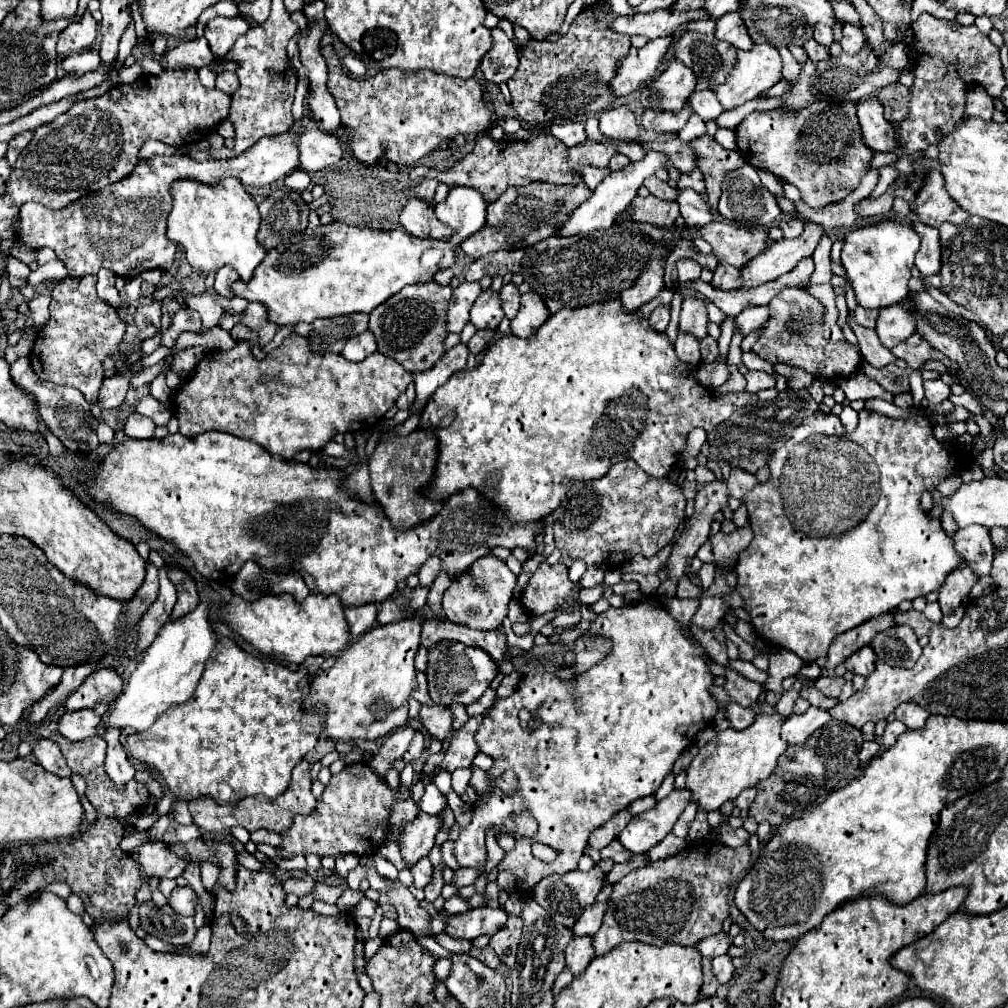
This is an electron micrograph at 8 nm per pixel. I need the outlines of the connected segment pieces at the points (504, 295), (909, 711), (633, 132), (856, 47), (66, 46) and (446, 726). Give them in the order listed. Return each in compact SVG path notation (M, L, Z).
M513 282L505 284L505 286L501 288L499 296L501 296L501 300L503 300L503 312L505 312L505 316L507 316L509 320L513 320L515 314L517 314L517 310L519 310L519 298L521 298L517 286L515 286Z
M905 702L905 704L901 704L901 706L895 710L895 716L897 716L897 720L901 720L909 730L919 730L919 728L925 726L925 720L927 720L929 714L927 714L921 706L917 706L917 704L913 704L913 702Z
M619 106L619 108L611 108L599 114L599 130L605 136L611 136L613 140L633 144L637 142L641 128L637 124L635 114L629 108Z
M845 24L843 26L843 38L841 38L841 48L845 50L845 54L859 54L865 48L865 34L863 30Z
M89 10L81 16L79 22L71 22L61 34L57 42L57 52L61 56L69 56L75 52L85 50L89 44L93 44L97 36L97 20L91 16Z
M431 704L431 706L421 706L419 718L429 734L433 734L439 740L447 738L447 732L451 730L451 710L441 704Z

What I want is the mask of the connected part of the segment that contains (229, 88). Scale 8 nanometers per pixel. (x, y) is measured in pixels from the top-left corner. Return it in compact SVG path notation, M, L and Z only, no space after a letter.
M223 72L217 76L217 88L225 94L233 94L237 90L237 74L235 72Z

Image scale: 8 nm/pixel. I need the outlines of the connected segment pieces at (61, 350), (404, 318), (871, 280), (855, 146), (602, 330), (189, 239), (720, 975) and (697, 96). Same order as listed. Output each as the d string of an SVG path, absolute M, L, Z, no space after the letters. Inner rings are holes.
M67 276L55 284L49 306L51 318L43 328L39 328L29 356L33 370L41 380L73 386L87 398L89 404L97 402L97 394L105 378L103 358L119 352L119 342L125 334L125 322L121 322L117 310L97 298L95 282L95 276Z
M435 282L405 286L401 292L377 306L369 320L369 330L377 338L377 350L393 360L397 360L405 370L429 370L445 352L443 342L447 336L445 314L453 290L449 286L439 286Z
M887 220L847 232L841 252L841 264L847 270L847 280L855 292L857 304L865 310L883 310L905 300L909 294L907 282L911 278L917 250L919 236L907 222Z
M815 100L813 106L797 110L797 114L781 108L753 112L735 128L735 136L745 162L795 184L811 208L839 202L853 192L875 156L861 140L855 102Z
M619 300L613 302L601 302L601 304L593 304L593 306L585 306L585 308L575 308L575 310L559 310L555 314L551 314L545 324L531 336L531 338L517 338L517 336L503 336L501 340L497 340L495 344L491 344L491 348L485 354L485 360L475 366L473 370L461 370L455 372L449 382L445 386L441 386L441 390L437 390L433 394L433 398L427 402L421 418L419 418L419 428L421 430L433 430L435 438L437 438L437 468L433 472L433 478L429 480L429 484L425 484L419 494L433 498L433 500L441 500L445 502L449 496L453 496L455 492L467 490L467 488L475 488L483 498L487 498L493 506L501 508L507 516L507 520L517 522L517 524L529 524L529 522L537 522L537 520L545 520L553 510L557 510L559 502L565 496L565 486L563 486L563 478L571 476L573 480L597 480L601 476L607 474L607 470L619 462L619 460L627 460L633 458L649 476L653 478L665 478L671 468L675 466L675 462L679 460L679 454L685 448L685 440L691 428L701 426L703 430L713 430L717 424L721 424L725 418L729 418L737 408L747 406L747 404L757 404L757 396L749 394L749 392L731 392L725 396L715 398L711 392L707 392L703 386L697 384L695 378L679 378L681 374L677 374L677 370L689 370L693 366L685 366L679 362L673 346L669 344L665 334L655 332L647 320L639 320L635 314L627 314L623 312ZM607 404L625 404L631 410L645 410L645 416L607 416ZM455 412L455 420L449 428L439 428L439 420L449 414Z
M181 180L171 186L173 210L169 212L167 236L185 248L185 256L197 274L217 272L221 266L237 270L241 280L249 282L253 270L263 262L267 248L257 240L261 226L259 206L245 192L239 180L225 180L219 186L207 186L195 180Z
M725 954L725 956L713 958L713 974L719 980L719 984L727 984L731 980L733 972L735 972L735 968L731 964L731 956Z
M701 90L701 92L695 92L691 98L691 106L693 110L703 118L703 120L713 120L717 118L721 112L723 112L723 106L717 102L713 90Z

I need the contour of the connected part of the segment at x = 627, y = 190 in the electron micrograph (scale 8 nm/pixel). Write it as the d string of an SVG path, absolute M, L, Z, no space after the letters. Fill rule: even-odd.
M649 152L643 160L639 162L631 162L627 168L617 170L613 174L609 174L593 192L593 196L589 200L585 200L573 214L571 218L559 228L559 236L573 236L573 234L589 234L593 230L601 230L601 228L609 228L615 224L617 214L621 214L629 202L635 198L639 186L643 186L643 180L653 176L659 168L667 168L669 158L665 158L665 154L661 152Z

